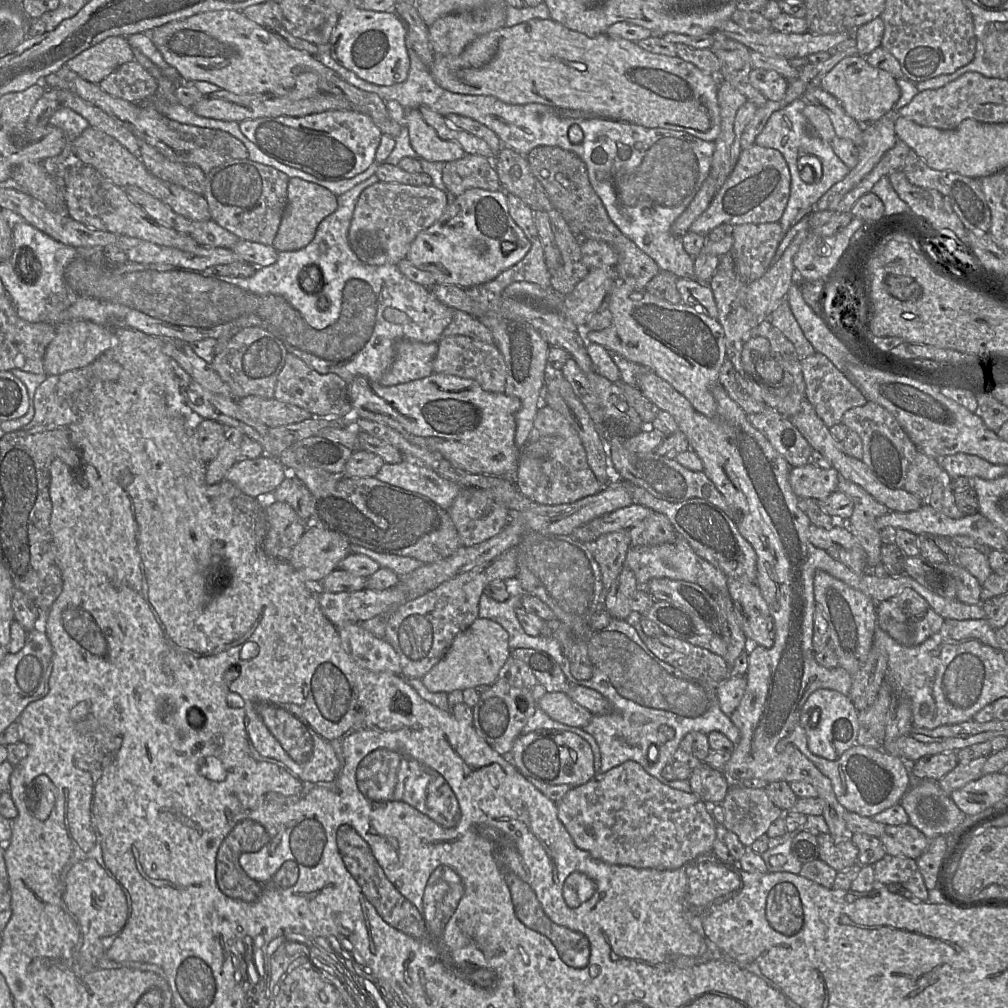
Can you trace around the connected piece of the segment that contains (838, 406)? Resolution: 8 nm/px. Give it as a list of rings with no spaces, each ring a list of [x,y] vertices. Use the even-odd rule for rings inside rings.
[[[815,353],[803,358],[801,365],[806,385],[806,399],[829,429],[841,423],[846,411],[868,402],[858,387],[823,354]]]

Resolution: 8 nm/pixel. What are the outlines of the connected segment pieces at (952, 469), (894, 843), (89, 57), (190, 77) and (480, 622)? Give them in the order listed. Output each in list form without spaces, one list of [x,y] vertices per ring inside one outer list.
[[[957,453],[937,459],[940,466],[951,479],[967,477],[973,479],[979,477],[985,480],[993,480],[1006,475],[1006,465],[995,465],[971,454]]]
[[[910,823],[886,825],[879,837],[887,855],[917,859],[928,848],[930,840]]]
[[[113,36],[83,51],[69,60],[66,65],[86,81],[100,84],[119,67],[134,59],[127,38]]]
[[[217,10],[199,13],[160,26],[149,35],[165,62],[179,73],[185,83],[205,81],[236,95],[271,94],[301,100],[323,91],[324,81],[337,75],[315,56],[294,49],[271,30],[248,19],[241,11]]]
[[[478,618],[454,638],[444,657],[421,678],[421,681],[430,692],[450,693],[476,686],[489,686],[497,680],[498,672],[509,657],[507,632],[492,620]]]

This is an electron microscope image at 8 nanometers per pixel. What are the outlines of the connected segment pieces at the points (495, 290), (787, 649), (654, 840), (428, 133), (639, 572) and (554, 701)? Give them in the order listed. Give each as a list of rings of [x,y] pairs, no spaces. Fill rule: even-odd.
[[[507,193],[508,211],[515,224],[524,232],[531,243],[531,248],[525,257],[512,267],[504,270],[494,279],[466,288],[467,295],[482,309],[479,318],[492,333],[493,341],[501,352],[506,365],[506,385],[504,393],[517,397],[521,408],[517,412],[515,444],[521,450],[529,443],[536,413],[543,404],[544,386],[549,377],[547,355],[550,348],[548,342],[528,323],[504,316],[501,312],[501,296],[504,289],[513,282],[526,281],[542,288],[551,287],[550,272],[544,260],[544,252],[535,225],[534,211],[519,197]]]
[[[652,371],[643,373],[637,380],[637,387],[658,409],[668,412],[676,421],[678,428],[688,439],[690,449],[703,462],[703,472],[713,482],[724,497],[728,507],[735,515],[735,524],[740,534],[749,542],[757,555],[756,580],[762,597],[768,605],[774,621],[775,639],[771,648],[756,645],[747,639],[745,652],[749,654],[749,666],[746,673],[747,686],[738,707],[729,716],[740,731],[740,740],[732,751],[731,759],[723,773],[731,784],[741,784],[748,779],[758,778],[767,783],[800,781],[814,786],[818,797],[824,801],[823,817],[829,827],[829,833],[835,837],[850,838],[845,823],[846,809],[839,803],[832,783],[793,743],[793,731],[800,724],[802,708],[809,696],[817,689],[836,690],[849,695],[852,675],[839,666],[827,669],[815,660],[813,651],[813,624],[815,611],[814,576],[817,571],[824,571],[839,579],[850,587],[860,590],[876,604],[890,600],[905,588],[911,588],[921,595],[933,609],[944,619],[972,620],[986,618],[981,604],[970,605],[956,598],[945,598],[937,595],[905,573],[899,576],[875,574],[866,571],[856,574],[847,566],[833,559],[825,550],[815,547],[808,538],[811,522],[799,507],[799,498],[794,494],[790,483],[790,465],[770,444],[768,439],[750,422],[744,410],[730,398],[723,386],[717,383],[712,394],[717,403],[715,416],[706,417],[698,412],[693,405],[672,387],[667,381]]]
[[[628,760],[607,772],[598,772],[591,780],[571,787],[559,801],[558,818],[582,850],[608,864],[675,870],[700,855],[713,852],[717,838],[725,832],[724,825],[717,825],[711,807],[695,793],[684,792],[661,783],[637,762]]]
[[[418,109],[406,111],[406,122],[410,145],[422,158],[432,162],[449,162],[462,158],[466,153],[454,141],[444,140],[429,126]]]
[[[679,535],[672,543],[631,547],[627,553],[625,566],[633,571],[639,588],[643,588],[652,579],[669,578],[695,583],[712,596],[728,593],[727,576],[720,569],[699,557],[688,541]]]
[[[541,691],[536,704],[553,720],[573,727],[582,728],[593,717],[589,710],[572,700],[565,692]]]

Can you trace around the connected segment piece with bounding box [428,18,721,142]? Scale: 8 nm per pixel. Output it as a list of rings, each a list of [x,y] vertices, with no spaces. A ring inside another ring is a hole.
[[[533,18],[512,27],[503,27],[490,31],[477,37],[464,51],[457,56],[435,56],[433,63],[428,68],[434,81],[443,89],[464,95],[494,96],[507,104],[529,104],[540,103],[549,105],[556,109],[575,109],[592,113],[600,118],[627,122],[643,126],[645,128],[664,128],[691,134],[708,142],[715,142],[721,132],[721,116],[718,102],[718,78],[705,73],[690,62],[679,56],[671,57],[662,54],[651,53],[641,48],[636,42],[620,37],[611,37],[608,34],[599,34],[595,37],[571,30],[553,19]],[[569,62],[585,64],[584,71],[578,71],[571,67]]]

